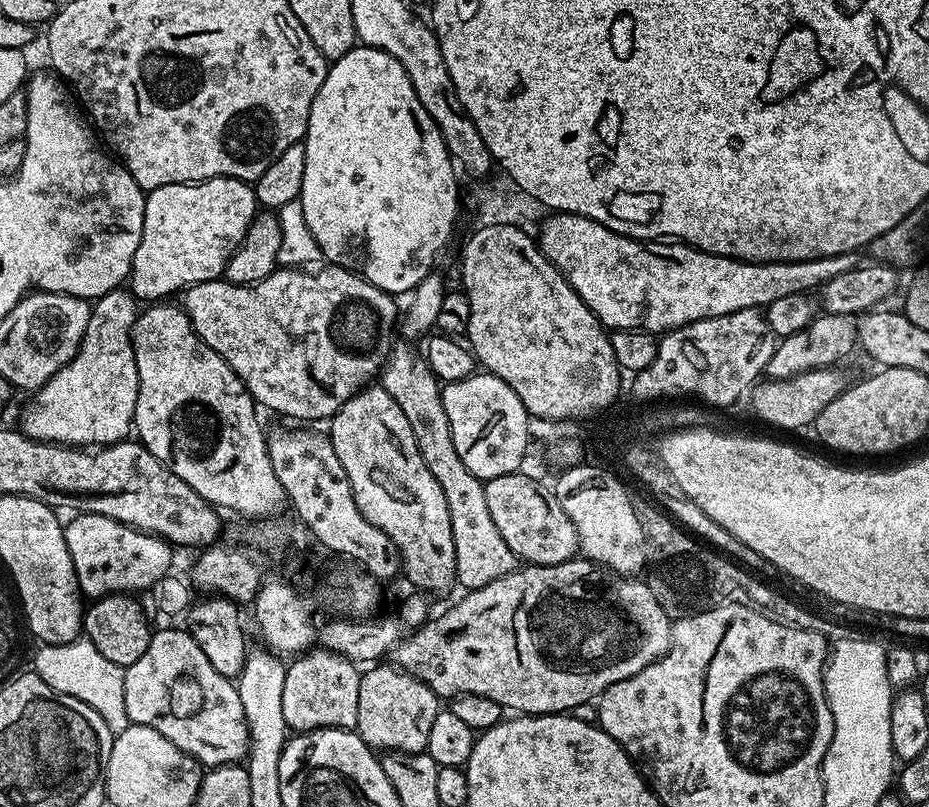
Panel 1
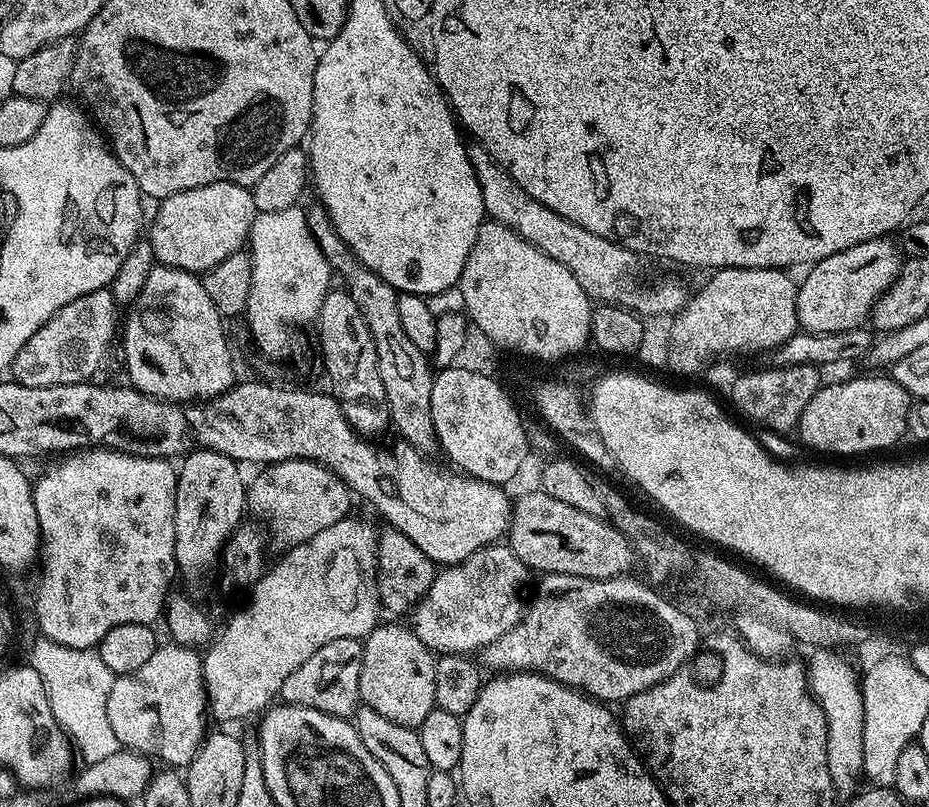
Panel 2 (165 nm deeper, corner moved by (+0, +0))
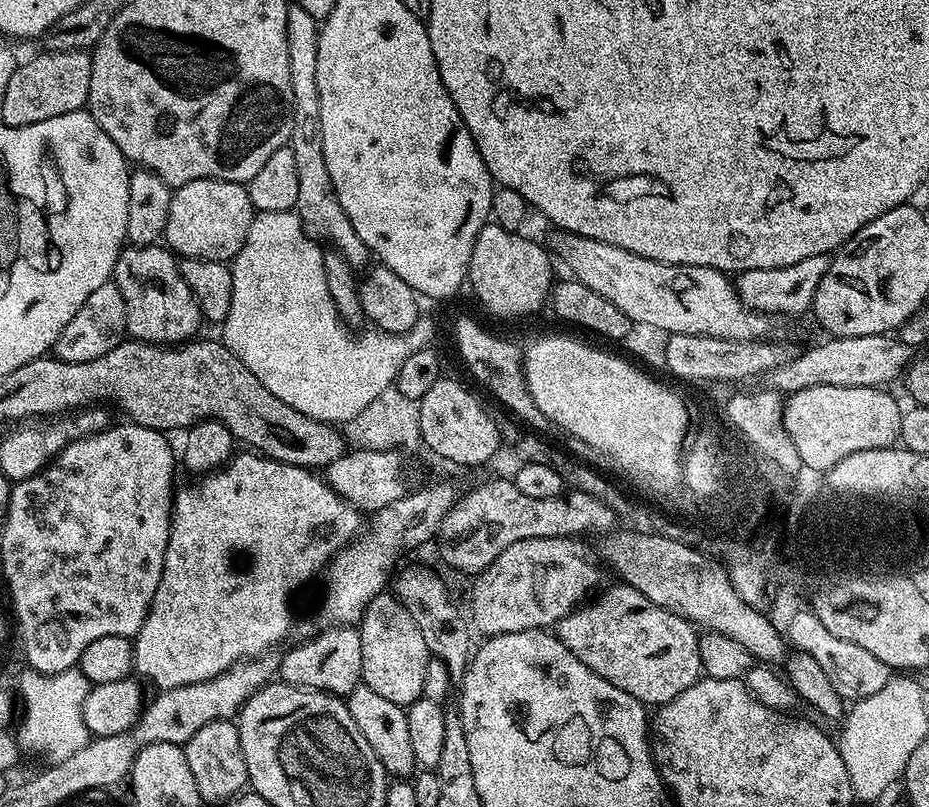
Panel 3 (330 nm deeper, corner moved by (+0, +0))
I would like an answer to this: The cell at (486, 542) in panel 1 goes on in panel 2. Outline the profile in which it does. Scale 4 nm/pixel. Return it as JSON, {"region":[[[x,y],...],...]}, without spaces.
{"region":[[[322,206],[309,207],[308,226],[314,242],[318,242],[320,255],[326,258],[329,269],[344,276],[343,287],[354,298],[358,310],[362,310],[362,318],[366,318],[366,326],[370,326],[370,334],[374,338],[374,346],[378,354],[378,374],[382,378],[382,386],[386,386],[388,414],[391,427],[400,431],[399,439],[403,443],[414,446],[425,454],[437,447],[434,434],[434,418],[430,418],[430,390],[432,389],[433,369],[429,357],[402,330],[402,322],[398,322],[398,295],[390,282],[382,282],[374,270],[362,266],[358,258],[342,242],[338,230],[334,230],[334,222],[330,222],[328,211]]]}

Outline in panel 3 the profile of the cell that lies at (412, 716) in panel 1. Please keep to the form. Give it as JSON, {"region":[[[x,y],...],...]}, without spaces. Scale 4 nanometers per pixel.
{"region":[[[391,591],[377,594],[366,606],[358,631],[362,638],[362,674],[360,679],[370,690],[382,698],[407,709],[409,704],[419,700],[426,686],[426,666],[430,653],[418,622],[410,616],[410,610]]]}

